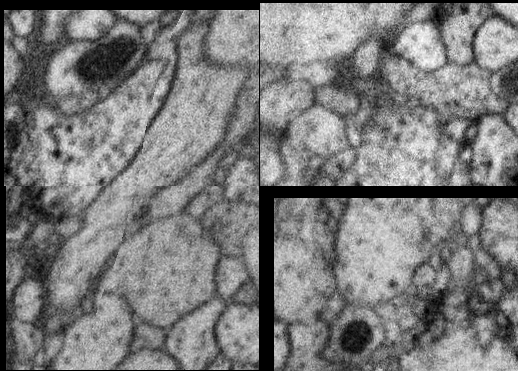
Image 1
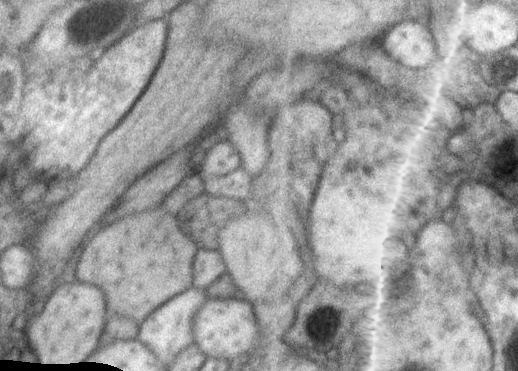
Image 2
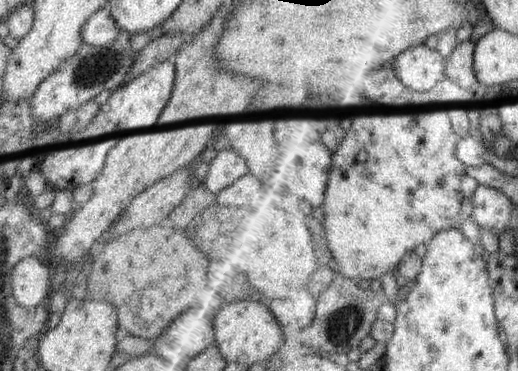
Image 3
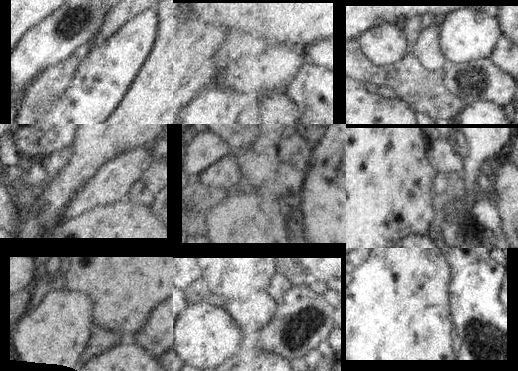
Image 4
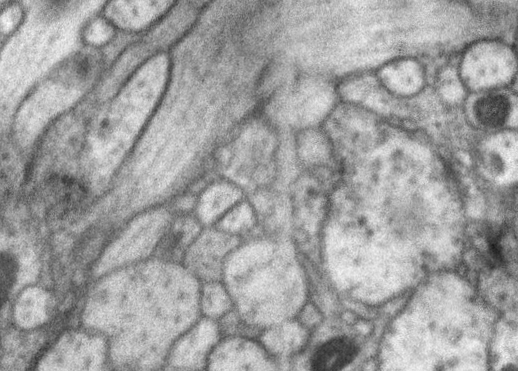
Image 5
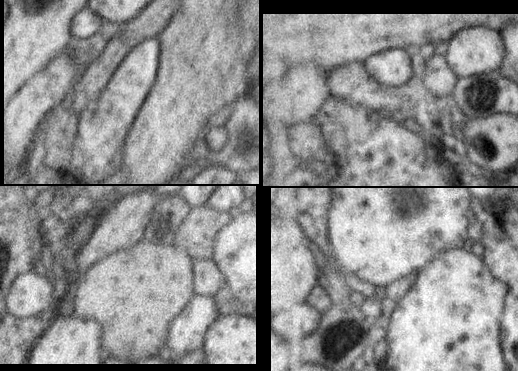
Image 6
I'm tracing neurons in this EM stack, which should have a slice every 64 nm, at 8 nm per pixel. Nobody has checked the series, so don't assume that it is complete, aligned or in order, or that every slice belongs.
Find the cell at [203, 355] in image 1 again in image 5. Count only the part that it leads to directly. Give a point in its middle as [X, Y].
[189, 356]

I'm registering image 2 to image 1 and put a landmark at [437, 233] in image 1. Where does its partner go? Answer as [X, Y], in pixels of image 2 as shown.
[407, 206]

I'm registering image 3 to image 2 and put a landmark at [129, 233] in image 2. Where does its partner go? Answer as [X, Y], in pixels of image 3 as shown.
[138, 244]

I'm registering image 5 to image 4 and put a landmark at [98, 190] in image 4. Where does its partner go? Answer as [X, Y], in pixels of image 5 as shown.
[129, 245]

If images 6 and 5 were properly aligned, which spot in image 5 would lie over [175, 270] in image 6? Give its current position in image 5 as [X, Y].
[183, 290]

